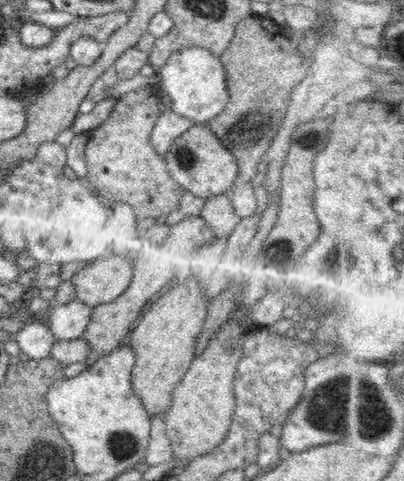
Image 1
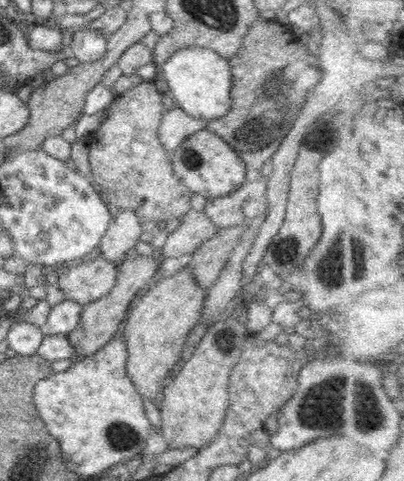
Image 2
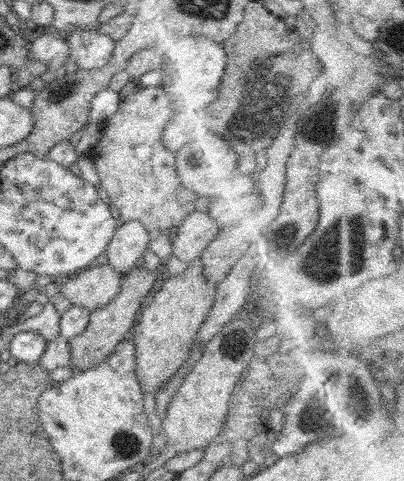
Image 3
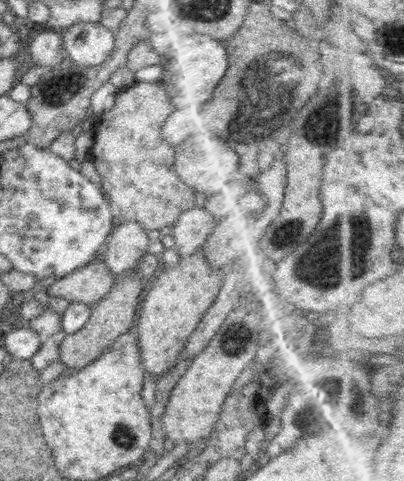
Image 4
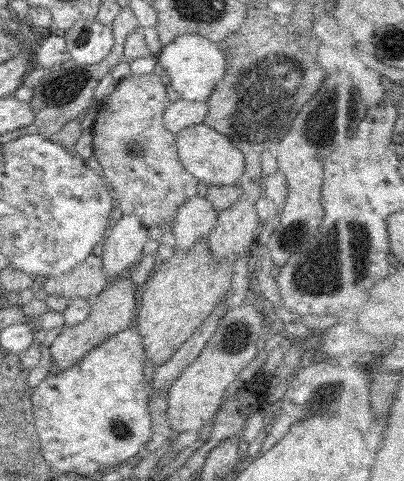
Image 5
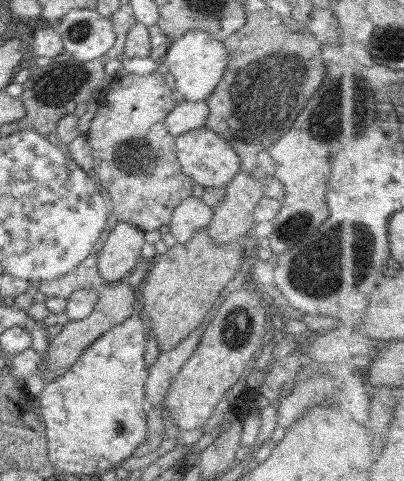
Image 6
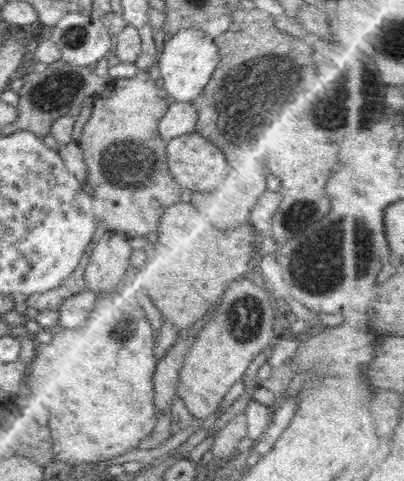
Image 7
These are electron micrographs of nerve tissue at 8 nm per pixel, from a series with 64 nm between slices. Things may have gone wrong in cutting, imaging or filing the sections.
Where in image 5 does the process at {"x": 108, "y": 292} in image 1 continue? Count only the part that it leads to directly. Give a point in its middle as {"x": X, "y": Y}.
{"x": 88, "y": 280}

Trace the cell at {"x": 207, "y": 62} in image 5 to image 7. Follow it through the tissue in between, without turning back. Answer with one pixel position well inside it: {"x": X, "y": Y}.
{"x": 187, "y": 60}

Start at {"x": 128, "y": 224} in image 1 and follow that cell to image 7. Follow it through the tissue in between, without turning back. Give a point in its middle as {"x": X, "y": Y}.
{"x": 109, "y": 262}

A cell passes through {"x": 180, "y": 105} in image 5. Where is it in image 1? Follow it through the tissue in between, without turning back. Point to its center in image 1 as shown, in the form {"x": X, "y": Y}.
{"x": 170, "y": 126}

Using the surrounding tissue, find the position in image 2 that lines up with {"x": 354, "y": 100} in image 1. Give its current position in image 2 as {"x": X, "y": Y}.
{"x": 360, "y": 98}

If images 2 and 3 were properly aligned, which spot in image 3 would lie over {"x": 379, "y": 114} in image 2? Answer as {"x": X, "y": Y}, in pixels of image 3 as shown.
{"x": 376, "y": 109}

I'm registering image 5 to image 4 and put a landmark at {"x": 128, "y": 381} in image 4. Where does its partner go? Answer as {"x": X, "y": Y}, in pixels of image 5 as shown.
{"x": 126, "y": 380}

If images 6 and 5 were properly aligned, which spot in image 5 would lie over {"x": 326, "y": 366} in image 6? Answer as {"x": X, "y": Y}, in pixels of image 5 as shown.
{"x": 327, "y": 364}

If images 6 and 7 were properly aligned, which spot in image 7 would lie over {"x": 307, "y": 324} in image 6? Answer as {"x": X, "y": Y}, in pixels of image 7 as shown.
{"x": 312, "y": 320}

